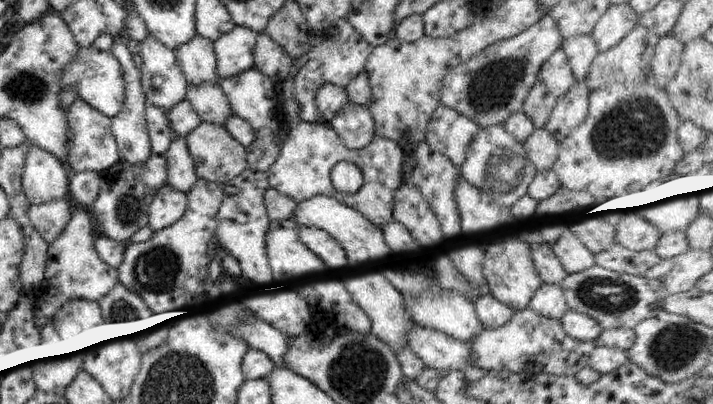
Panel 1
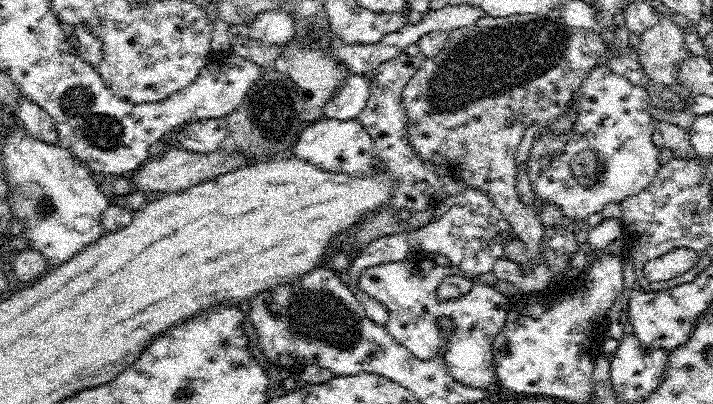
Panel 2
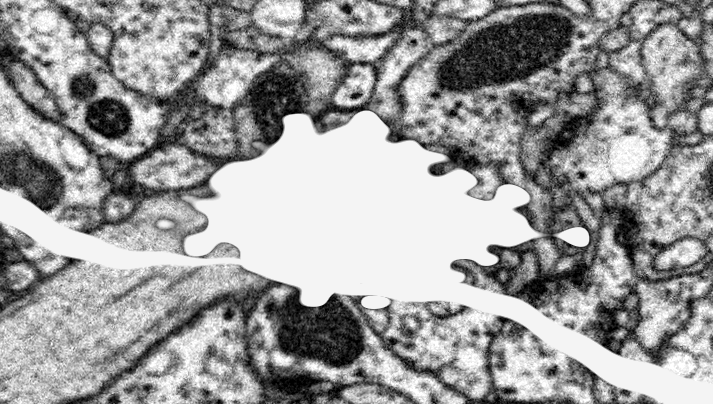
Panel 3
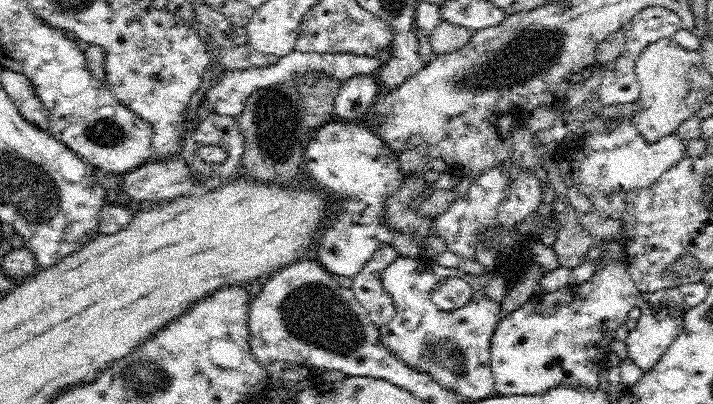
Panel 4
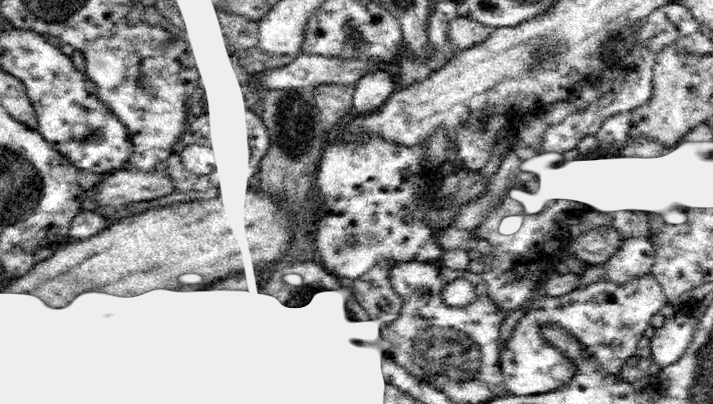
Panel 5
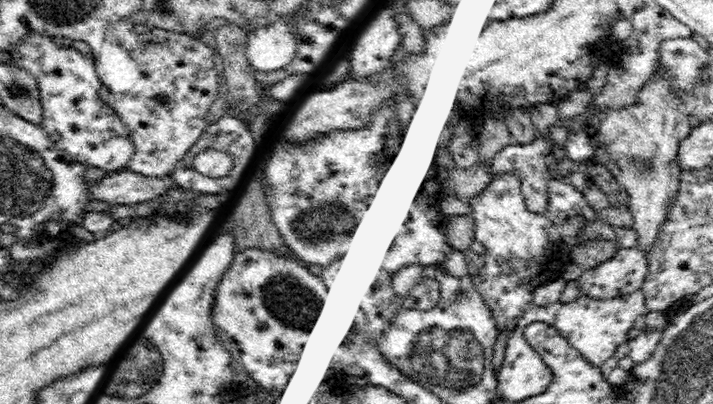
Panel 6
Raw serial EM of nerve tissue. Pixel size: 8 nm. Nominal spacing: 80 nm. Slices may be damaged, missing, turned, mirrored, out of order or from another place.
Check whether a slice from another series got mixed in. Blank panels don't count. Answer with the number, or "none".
1

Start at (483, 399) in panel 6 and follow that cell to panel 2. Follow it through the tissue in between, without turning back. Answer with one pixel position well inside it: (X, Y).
(409, 289)

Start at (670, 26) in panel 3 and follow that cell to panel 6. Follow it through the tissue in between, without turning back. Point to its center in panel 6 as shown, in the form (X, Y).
(639, 146)

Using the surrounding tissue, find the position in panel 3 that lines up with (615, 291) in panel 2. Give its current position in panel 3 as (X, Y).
(618, 280)

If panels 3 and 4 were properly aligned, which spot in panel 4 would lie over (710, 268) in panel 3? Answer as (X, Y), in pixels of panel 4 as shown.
(707, 279)

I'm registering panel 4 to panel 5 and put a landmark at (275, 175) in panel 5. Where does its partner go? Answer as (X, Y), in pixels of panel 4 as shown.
(262, 177)

